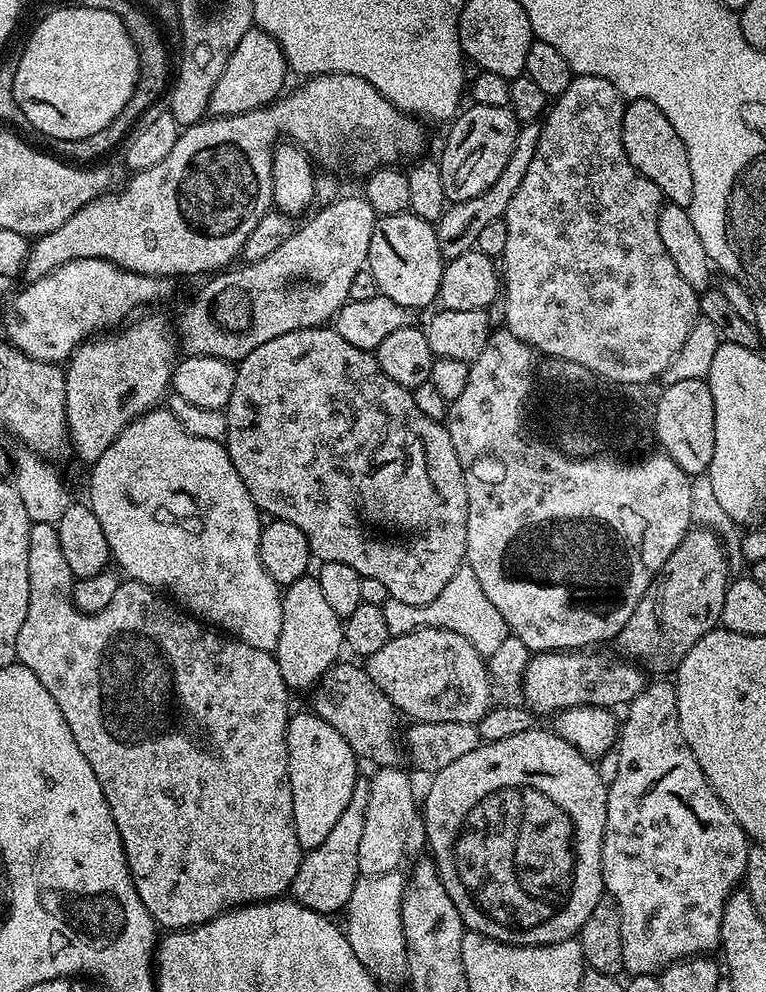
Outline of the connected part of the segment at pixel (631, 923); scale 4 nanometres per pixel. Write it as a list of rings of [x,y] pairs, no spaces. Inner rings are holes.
[[[660,678],[657,684],[649,683],[627,705],[628,717],[622,720],[618,735],[618,774],[614,782],[608,785],[608,801],[606,802],[606,834],[602,842],[602,874],[607,895],[618,906],[622,914],[622,958],[624,972],[634,976],[654,976],[676,964],[679,960],[687,960],[690,956],[711,953],[720,942],[722,930],[722,914],[726,902],[732,892],[737,891],[743,881],[750,841],[742,826],[730,814],[730,810],[718,798],[718,794],[708,785],[702,774],[690,746],[686,746],[686,738],[682,738],[682,726],[678,722],[678,698],[675,683]]]

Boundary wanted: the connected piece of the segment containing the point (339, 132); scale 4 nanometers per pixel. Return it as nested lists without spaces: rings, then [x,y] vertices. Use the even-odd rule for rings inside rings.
[[[331,72],[330,74],[322,74],[321,76],[313,76],[305,79],[301,84],[304,85],[302,85],[301,88],[294,89],[292,93],[289,91],[283,98],[277,98],[273,100],[272,103],[265,104],[262,108],[250,110],[246,114],[217,116],[209,119],[207,122],[187,125],[187,127],[181,131],[178,142],[174,142],[174,150],[170,150],[170,154],[166,154],[166,158],[162,158],[162,162],[158,162],[158,166],[135,173],[135,175],[131,177],[133,180],[130,181],[121,192],[114,190],[109,194],[97,196],[95,200],[92,200],[86,206],[82,206],[82,210],[78,210],[73,216],[66,218],[66,222],[62,222],[62,226],[58,226],[58,230],[48,232],[44,236],[39,237],[28,249],[28,261],[24,264],[23,279],[28,282],[37,280],[46,274],[50,274],[54,269],[62,266],[66,262],[74,262],[82,258],[109,260],[112,264],[117,264],[119,268],[125,268],[127,271],[137,272],[140,275],[165,278],[175,278],[174,276],[196,276],[199,272],[212,274],[217,270],[227,269],[229,265],[233,263],[231,260],[234,259],[235,256],[239,257],[241,253],[243,253],[244,243],[250,238],[250,234],[254,234],[254,228],[262,222],[264,215],[273,207],[272,153],[279,138],[287,138],[291,143],[300,145],[319,167],[320,164],[324,167],[321,169],[332,170],[328,168],[348,167],[354,175],[360,176],[359,178],[367,177],[368,174],[375,171],[376,168],[399,165],[401,163],[399,160],[402,159],[403,156],[417,155],[416,157],[419,157],[421,155],[419,152],[424,148],[425,125],[421,123],[417,117],[409,116],[408,113],[402,111],[400,108],[395,108],[383,94],[378,90],[374,90],[374,86],[370,86],[370,82],[366,82],[366,78],[358,78],[354,74]]]

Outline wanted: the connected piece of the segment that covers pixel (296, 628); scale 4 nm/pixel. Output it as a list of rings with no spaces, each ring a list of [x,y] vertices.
[[[305,574],[287,585],[282,592],[282,634],[278,634],[278,646],[274,653],[286,686],[290,690],[308,690],[319,684],[333,664],[341,659],[343,648],[342,617],[334,614],[333,608],[327,604],[315,575]]]

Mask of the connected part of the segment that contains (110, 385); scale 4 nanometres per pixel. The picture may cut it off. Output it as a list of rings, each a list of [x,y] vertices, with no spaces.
[[[144,316],[141,320],[135,320],[121,327],[115,334],[85,340],[67,361],[65,418],[71,447],[76,447],[76,452],[85,460],[85,465],[96,464],[123,428],[145,412],[155,409],[161,403],[160,399],[169,395],[173,369],[178,363],[178,344],[174,339],[173,325],[171,328],[164,316]]]

